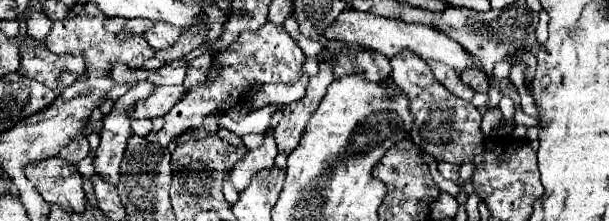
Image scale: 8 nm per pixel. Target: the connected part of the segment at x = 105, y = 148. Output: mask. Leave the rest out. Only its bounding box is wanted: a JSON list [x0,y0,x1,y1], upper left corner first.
[95,82,153,186]

